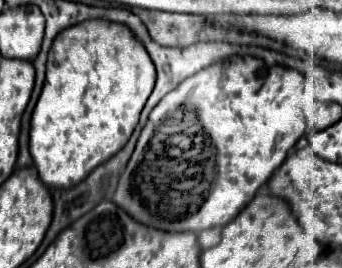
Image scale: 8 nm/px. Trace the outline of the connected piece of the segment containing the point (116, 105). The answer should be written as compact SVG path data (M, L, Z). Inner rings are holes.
M85 20L59 32L47 58L47 78L31 116L33 166L49 188L69 188L119 152L131 138L155 86L155 64L129 26Z

